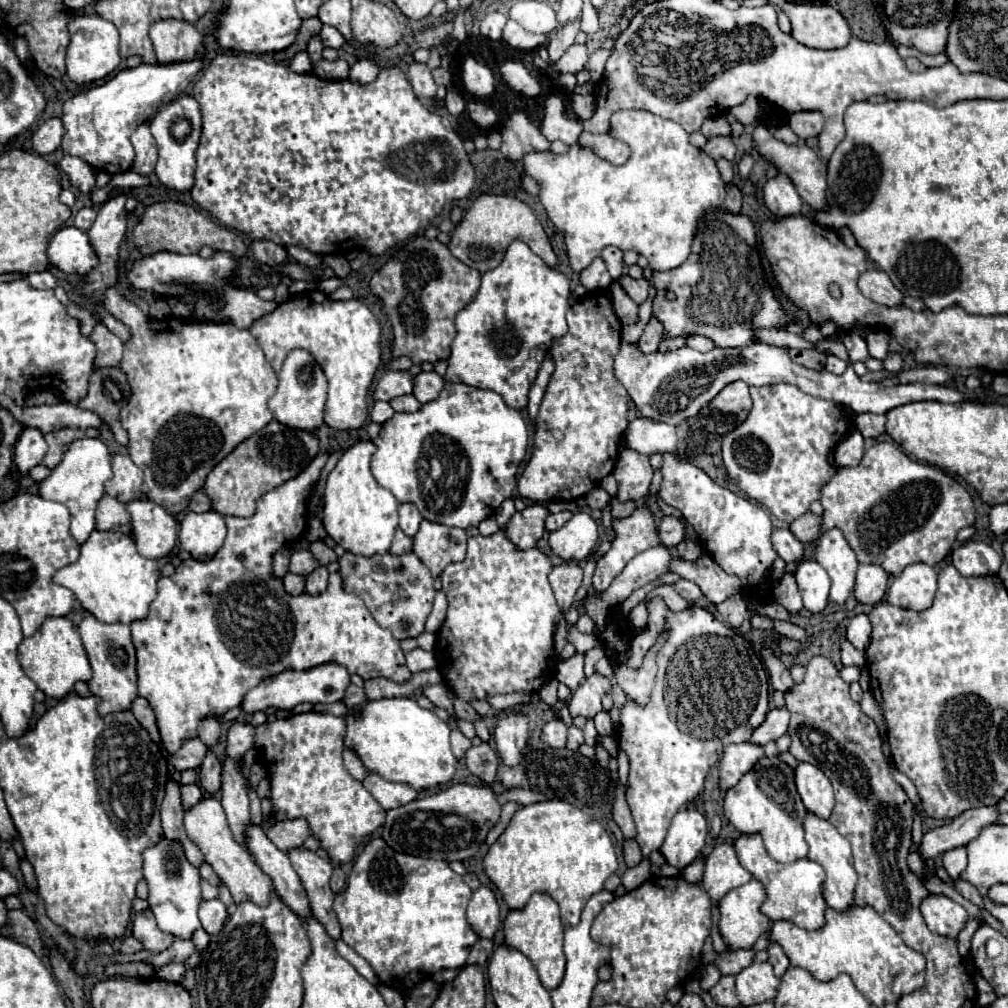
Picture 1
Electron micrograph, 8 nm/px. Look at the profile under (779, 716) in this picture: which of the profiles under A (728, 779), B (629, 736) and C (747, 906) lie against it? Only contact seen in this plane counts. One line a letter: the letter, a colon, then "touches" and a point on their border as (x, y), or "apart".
A: touches (756, 743)
B: touches (760, 723)
C: apart

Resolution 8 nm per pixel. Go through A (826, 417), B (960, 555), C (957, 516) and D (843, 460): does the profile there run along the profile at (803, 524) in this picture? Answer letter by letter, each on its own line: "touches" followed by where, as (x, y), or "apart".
A: touches (798, 516)
B: apart
C: touches (817, 532)
D: apart

